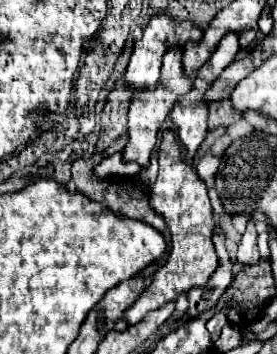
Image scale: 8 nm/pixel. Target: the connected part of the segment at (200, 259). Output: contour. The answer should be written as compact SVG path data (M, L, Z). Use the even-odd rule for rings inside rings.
M164 133L158 163L160 171L156 183L150 187L150 205L154 211L162 213L172 235L172 249L168 261L154 273L154 277L150 277L150 283L142 295L124 311L128 325L136 325L146 313L176 301L178 295L188 293L192 287L204 287L218 267L218 257L212 245L212 205L208 199L208 189L196 171L180 159L180 145L174 133Z

